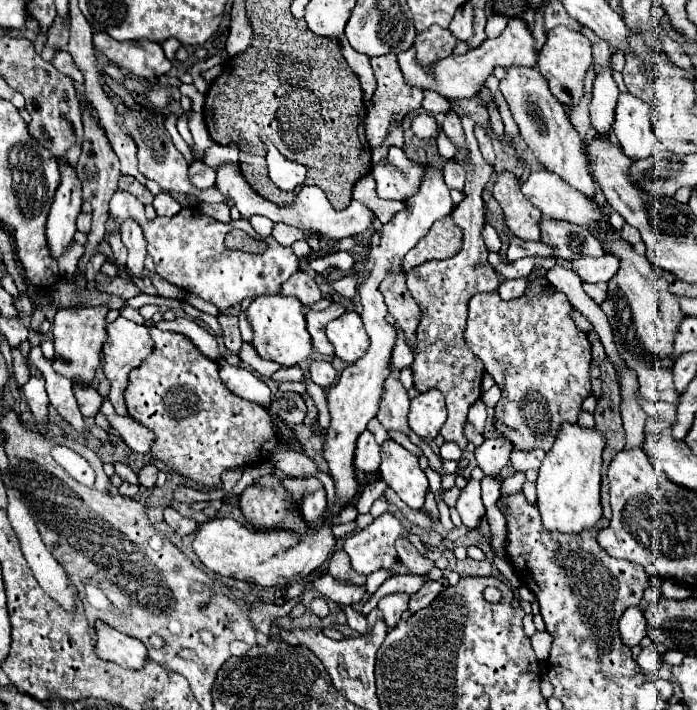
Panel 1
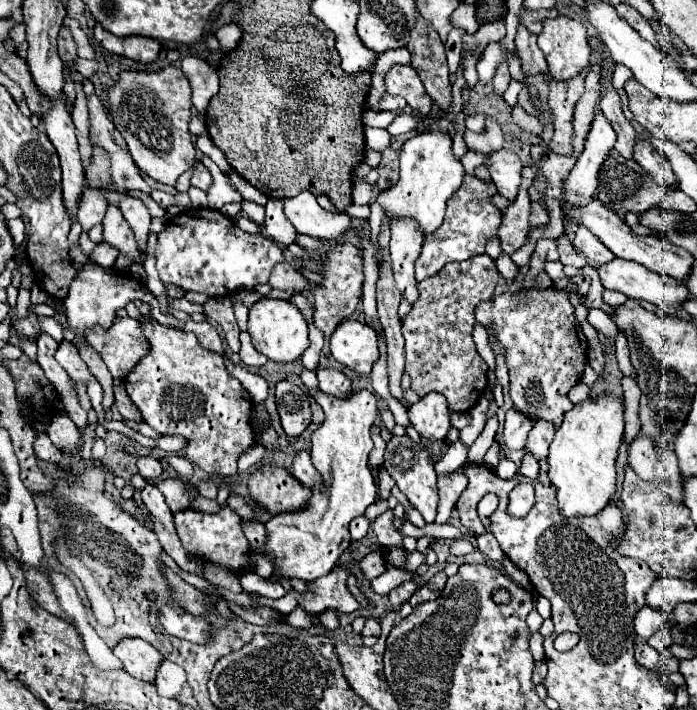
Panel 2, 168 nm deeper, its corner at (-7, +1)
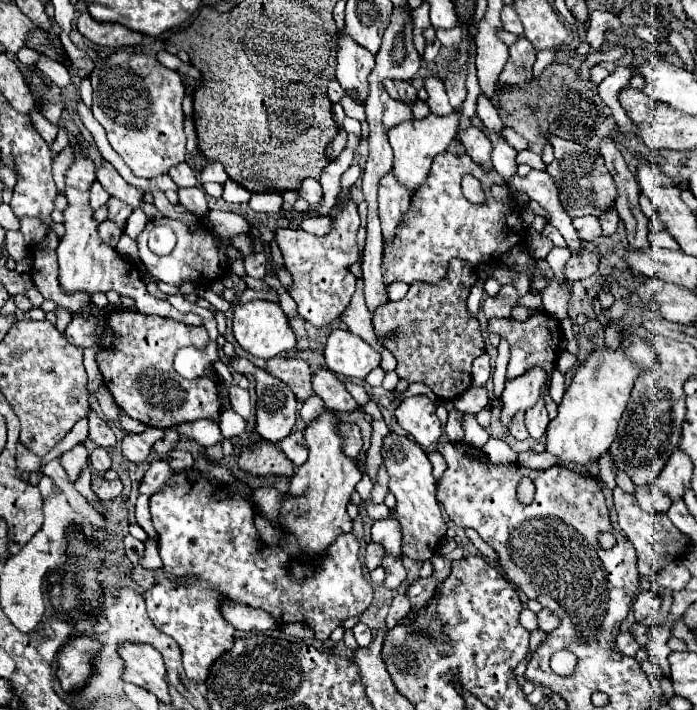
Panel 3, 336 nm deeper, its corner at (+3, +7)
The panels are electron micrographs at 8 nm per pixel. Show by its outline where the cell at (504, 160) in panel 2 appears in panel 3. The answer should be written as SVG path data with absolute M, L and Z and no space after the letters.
M470 127L470 129L466 129L462 135L460 135L460 139L462 139L462 145L466 147L466 153L486 171L486 173L490 173L494 167L492 167L492 143L490 143L490 139L480 131L480 129L476 129L476 127Z

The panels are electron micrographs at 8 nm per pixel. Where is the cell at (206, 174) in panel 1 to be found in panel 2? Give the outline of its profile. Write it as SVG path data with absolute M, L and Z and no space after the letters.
M196 163L196 167L192 169L190 183L192 183L192 187L198 187L198 189L206 191L212 185L212 175L210 175L210 171L202 163Z

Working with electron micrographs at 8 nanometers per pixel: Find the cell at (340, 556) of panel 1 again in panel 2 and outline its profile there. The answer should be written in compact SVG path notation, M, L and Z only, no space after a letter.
M370 553L366 555L362 561L360 561L360 567L364 571L364 575L368 579L376 579L378 575L382 575L386 571L386 563L384 563L384 557L380 553Z

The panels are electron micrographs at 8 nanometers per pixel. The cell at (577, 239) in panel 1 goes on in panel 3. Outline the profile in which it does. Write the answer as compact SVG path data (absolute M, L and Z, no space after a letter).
M586 215L586 217L574 217L574 229L578 231L580 239L582 241L594 241L596 237L602 235L602 229L600 229L600 223L596 217L592 215Z

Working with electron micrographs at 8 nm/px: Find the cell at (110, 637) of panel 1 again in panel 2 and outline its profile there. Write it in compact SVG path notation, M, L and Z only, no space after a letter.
M132 637L122 639L114 647L114 655L124 663L124 669L132 677L146 683L154 683L156 671L164 661L158 649L154 649L150 643L144 643L144 639L132 639Z

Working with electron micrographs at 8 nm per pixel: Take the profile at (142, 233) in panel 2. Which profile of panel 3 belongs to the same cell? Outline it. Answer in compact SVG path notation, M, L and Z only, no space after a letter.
M104 161L96 175L98 175L98 181L102 183L102 187L104 187L112 197L128 203L132 209L136 209L136 207L142 205L142 191L140 191L138 187L128 185L110 163Z

